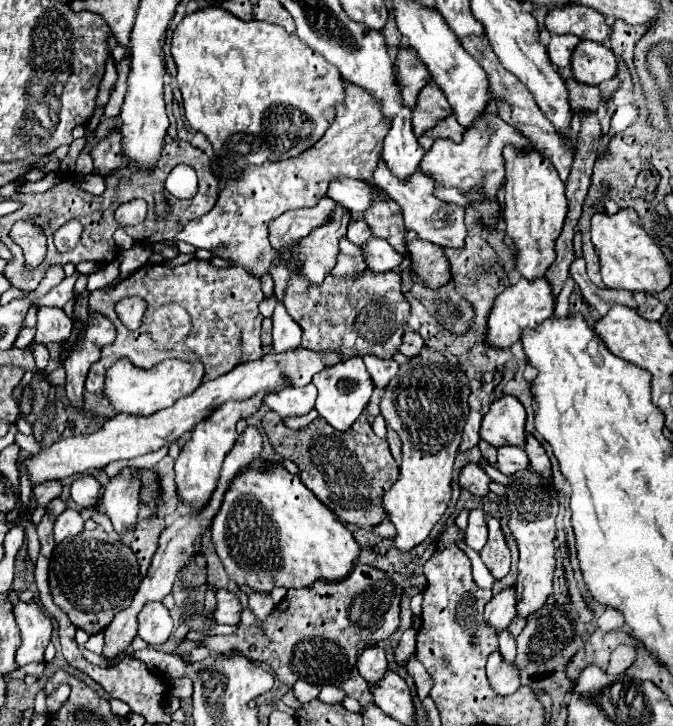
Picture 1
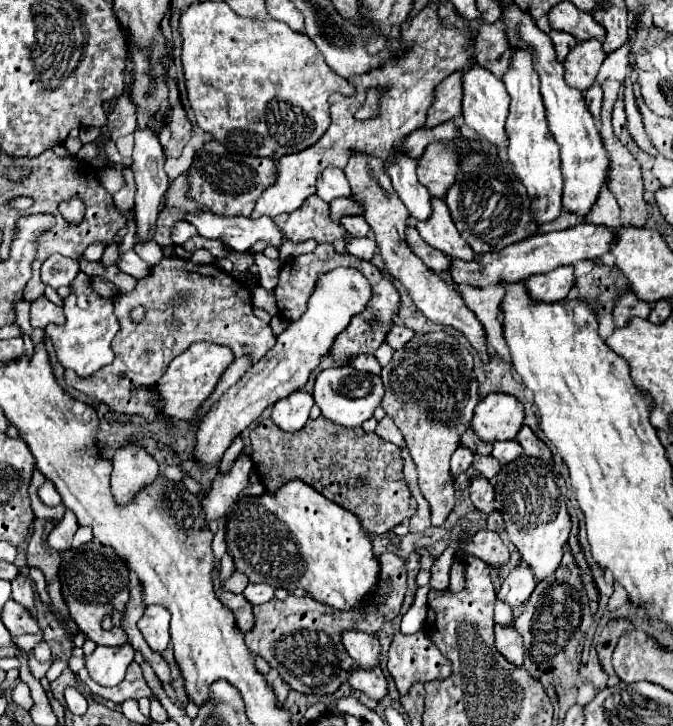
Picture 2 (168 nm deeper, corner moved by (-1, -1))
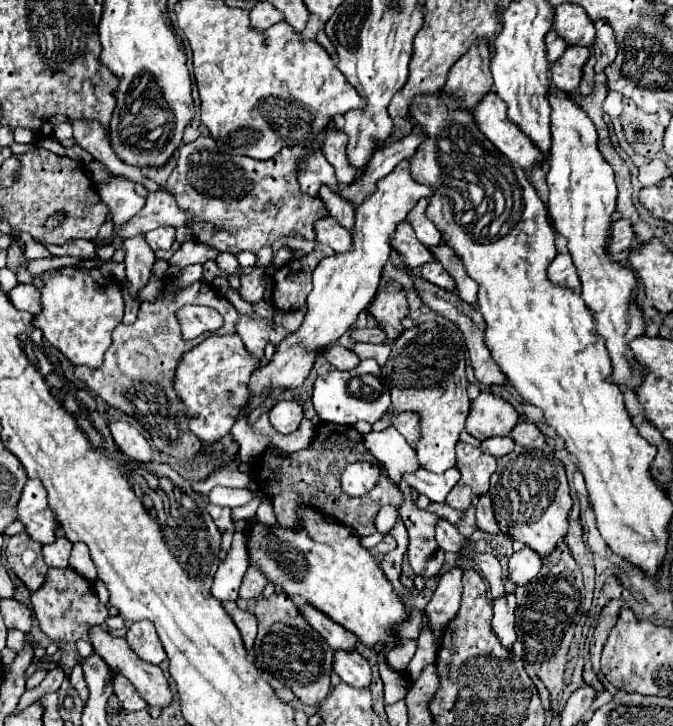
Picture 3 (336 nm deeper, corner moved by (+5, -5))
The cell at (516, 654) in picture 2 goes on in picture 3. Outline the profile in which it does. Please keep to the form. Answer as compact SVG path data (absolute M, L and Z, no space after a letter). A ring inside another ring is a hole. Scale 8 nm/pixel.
M506 593L502 599L494 601L492 629L494 629L494 635L498 637L500 645L506 649L512 649L512 645L516 643L514 611L516 611L516 597L512 593Z

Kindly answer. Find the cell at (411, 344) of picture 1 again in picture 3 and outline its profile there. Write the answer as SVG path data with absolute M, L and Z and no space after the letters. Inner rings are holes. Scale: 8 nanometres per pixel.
M378 327L358 329L352 333L352 339L354 341L366 341L366 343L388 343L386 333L382 333L382 329L378 329Z

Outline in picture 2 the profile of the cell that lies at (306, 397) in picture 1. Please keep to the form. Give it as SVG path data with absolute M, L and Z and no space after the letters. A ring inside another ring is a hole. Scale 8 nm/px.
M296 391L296 393L292 393L290 397L278 401L272 407L272 421L282 431L296 433L296 431L300 431L306 425L312 405L314 405L314 399L312 399L310 393Z

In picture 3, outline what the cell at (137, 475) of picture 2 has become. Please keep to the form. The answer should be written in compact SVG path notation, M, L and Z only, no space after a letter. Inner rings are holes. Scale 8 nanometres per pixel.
M114 421L110 423L110 433L120 453L124 453L126 457L134 457L136 461L142 463L150 461L150 445L136 427L132 427L126 421Z

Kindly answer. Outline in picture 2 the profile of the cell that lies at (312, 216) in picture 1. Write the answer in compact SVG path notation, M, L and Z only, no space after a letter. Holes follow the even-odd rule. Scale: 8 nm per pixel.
M200 211L196 215L188 213L184 219L192 223L202 237L228 243L234 251L246 251L260 239L268 241L274 247L278 247L282 241L282 233L280 229L276 229L270 217L222 217L208 211Z

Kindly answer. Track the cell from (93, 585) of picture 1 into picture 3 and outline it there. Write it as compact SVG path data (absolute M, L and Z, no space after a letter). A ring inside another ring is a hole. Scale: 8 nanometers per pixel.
M90 627L90 637L88 641L92 643L94 651L110 665L112 673L122 673L134 687L136 691L148 701L150 707L166 707L170 701L172 701L172 691L168 687L168 681L162 673L160 667L156 665L150 665L146 661L142 661L126 643L126 639L118 639L118 637L112 637L108 631L104 631L102 627Z

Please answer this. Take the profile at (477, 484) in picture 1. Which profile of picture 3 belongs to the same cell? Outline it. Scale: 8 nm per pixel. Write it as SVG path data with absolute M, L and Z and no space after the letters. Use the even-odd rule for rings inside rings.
M482 495L482 497L476 497L476 523L482 531L488 531L488 533L498 533L498 525L496 525L496 519L494 519L494 511L492 511L492 501L488 495Z

